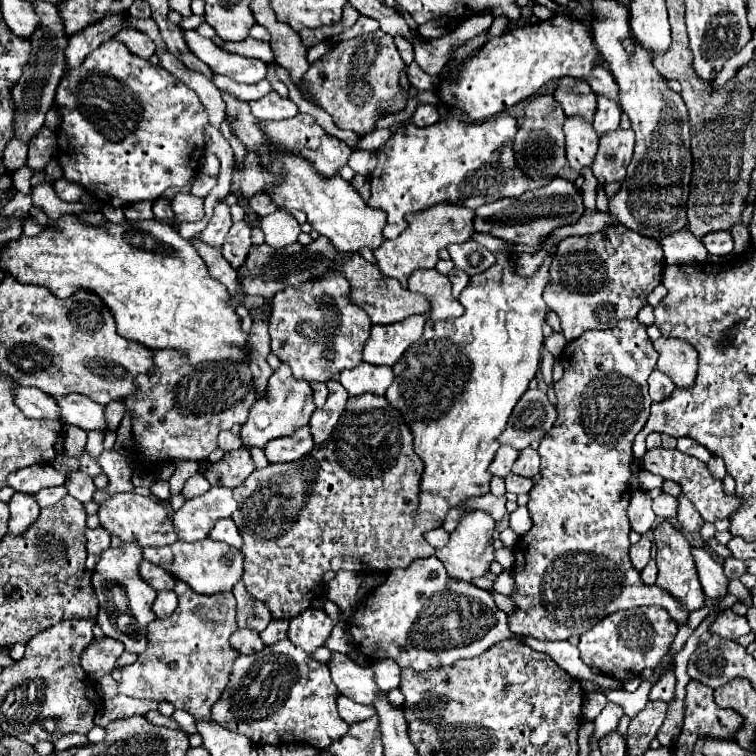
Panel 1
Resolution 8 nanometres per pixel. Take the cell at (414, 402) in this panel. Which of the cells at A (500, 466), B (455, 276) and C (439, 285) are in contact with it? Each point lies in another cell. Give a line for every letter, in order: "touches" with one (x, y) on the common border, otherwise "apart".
A: touches (492, 461)
B: touches (464, 287)
C: touches (451, 318)

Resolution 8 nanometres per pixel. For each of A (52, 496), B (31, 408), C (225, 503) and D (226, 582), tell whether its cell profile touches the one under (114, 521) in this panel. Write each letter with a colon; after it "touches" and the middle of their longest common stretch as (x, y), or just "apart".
A: apart
B: apart
C: touches (174, 530)
D: touches (160, 546)

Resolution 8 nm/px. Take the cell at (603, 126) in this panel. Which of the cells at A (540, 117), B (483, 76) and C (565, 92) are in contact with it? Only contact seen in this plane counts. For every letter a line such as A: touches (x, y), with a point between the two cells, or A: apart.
A: apart
B: touches (610, 100)
C: touches (595, 110)

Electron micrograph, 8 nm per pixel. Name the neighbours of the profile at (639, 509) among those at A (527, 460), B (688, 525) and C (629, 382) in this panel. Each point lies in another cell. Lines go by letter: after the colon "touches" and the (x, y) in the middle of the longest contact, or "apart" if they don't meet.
A: apart
B: apart
C: touches (626, 511)

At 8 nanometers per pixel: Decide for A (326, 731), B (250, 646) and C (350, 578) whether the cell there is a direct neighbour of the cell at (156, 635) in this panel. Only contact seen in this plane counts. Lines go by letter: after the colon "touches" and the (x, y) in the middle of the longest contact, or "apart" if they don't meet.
A: touches (224, 687)
B: touches (231, 645)
C: apart

